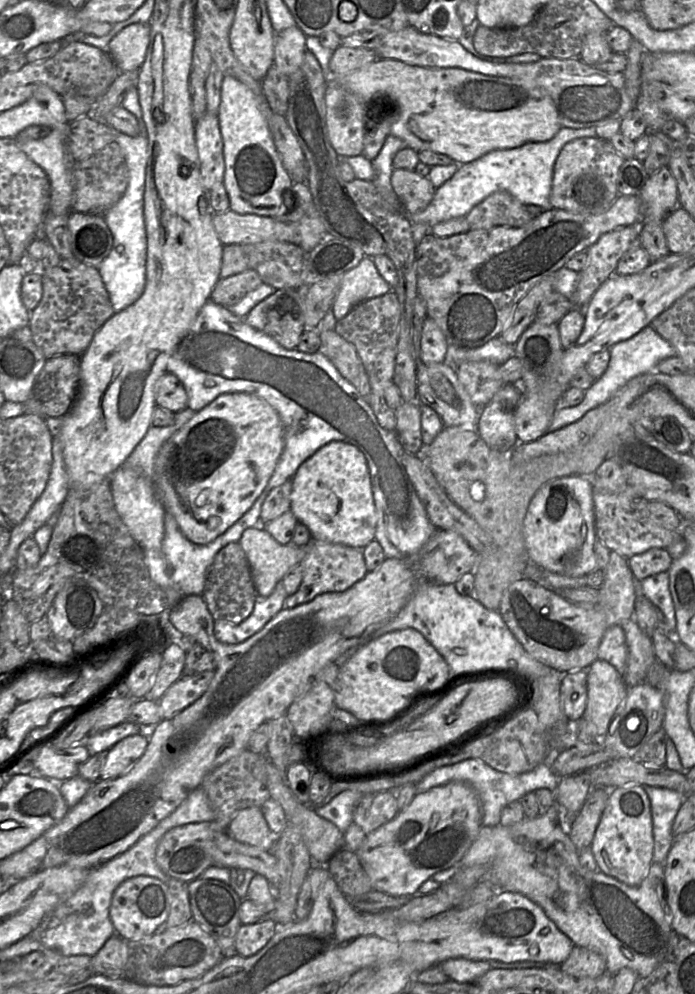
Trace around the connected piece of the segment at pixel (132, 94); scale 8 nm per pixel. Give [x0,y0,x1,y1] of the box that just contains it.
[98,86,148,312]

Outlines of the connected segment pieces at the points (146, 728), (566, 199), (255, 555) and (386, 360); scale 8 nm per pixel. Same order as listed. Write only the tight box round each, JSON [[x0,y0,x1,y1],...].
[[84,720,156,756],[550,137,625,214],[239,525,307,597],[335,290,400,432]]

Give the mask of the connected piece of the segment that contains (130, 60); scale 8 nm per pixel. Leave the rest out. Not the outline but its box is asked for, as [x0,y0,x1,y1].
[108,23,150,72]

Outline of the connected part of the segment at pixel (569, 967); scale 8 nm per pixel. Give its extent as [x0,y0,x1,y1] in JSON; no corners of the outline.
[559,945,606,978]

